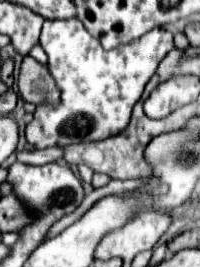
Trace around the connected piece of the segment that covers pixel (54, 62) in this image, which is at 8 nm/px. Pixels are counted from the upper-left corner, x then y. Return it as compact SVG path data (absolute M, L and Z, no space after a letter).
M76 18L46 19L40 34L40 45L48 54L48 70L62 92L62 102L58 106L36 108L34 120L26 126L26 140L34 148L104 140L124 130L130 122L134 104L144 92L144 86L154 76L160 60L174 48L172 34L164 28L154 28L130 44L104 50Z

